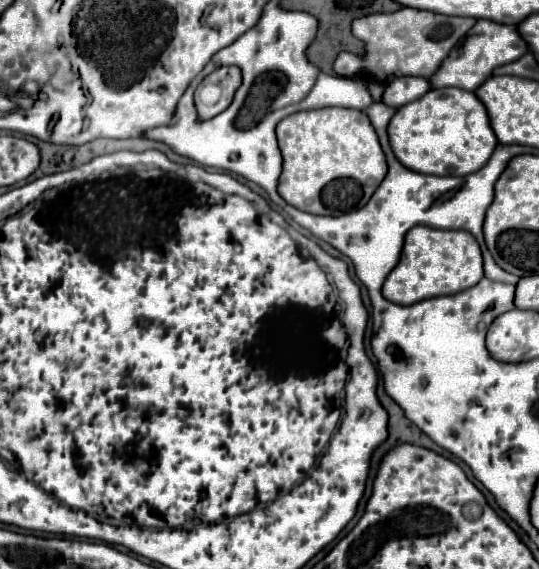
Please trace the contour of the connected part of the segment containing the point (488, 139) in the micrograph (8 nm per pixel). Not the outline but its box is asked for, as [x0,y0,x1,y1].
[388,89,498,175]

